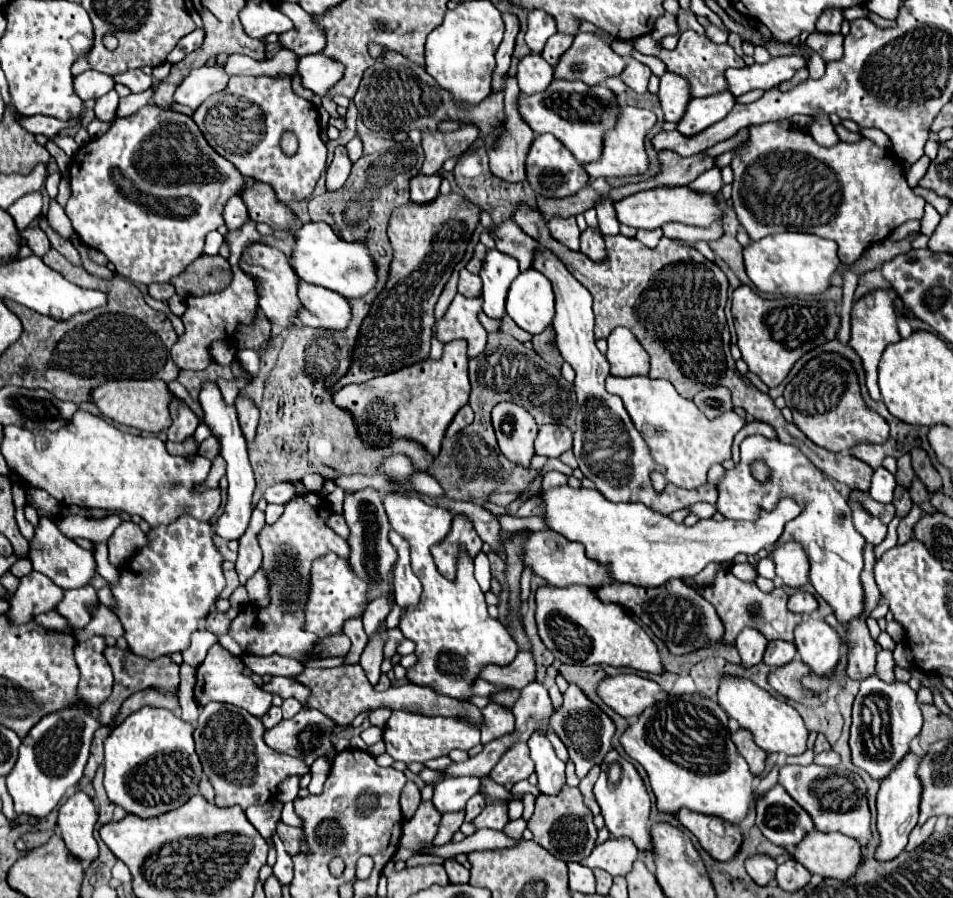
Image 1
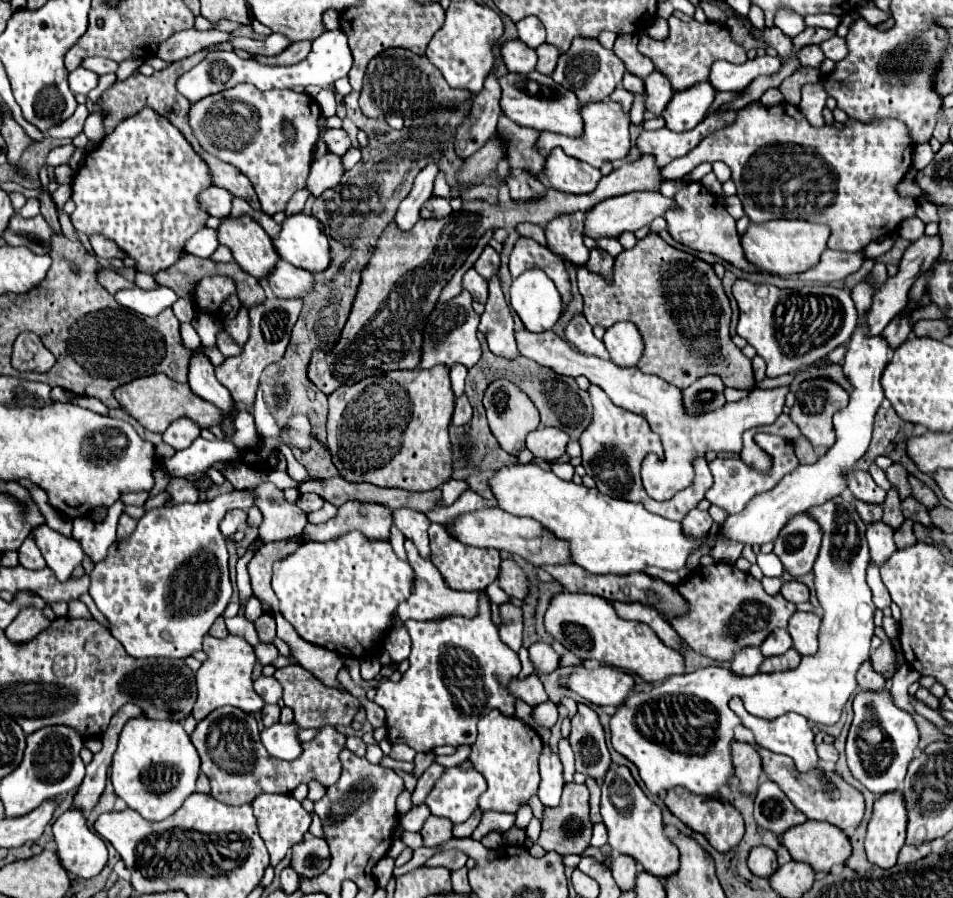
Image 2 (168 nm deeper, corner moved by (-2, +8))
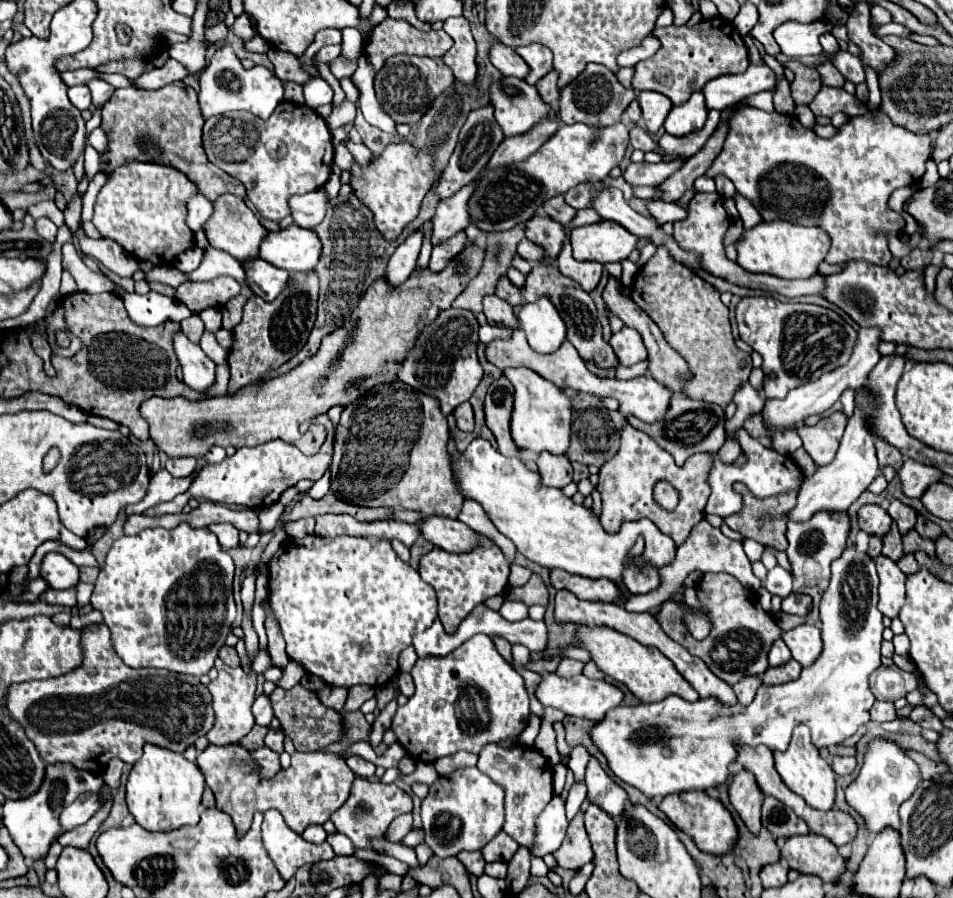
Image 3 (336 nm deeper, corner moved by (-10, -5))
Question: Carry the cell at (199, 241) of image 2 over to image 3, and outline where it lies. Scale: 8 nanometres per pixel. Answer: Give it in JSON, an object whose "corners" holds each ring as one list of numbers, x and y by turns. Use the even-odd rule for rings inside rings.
{"corners":[[188,248,184,254,176,256,172,266,184,274,190,274,192,270,196,270,200,266,200,262,202,262,202,248]]}

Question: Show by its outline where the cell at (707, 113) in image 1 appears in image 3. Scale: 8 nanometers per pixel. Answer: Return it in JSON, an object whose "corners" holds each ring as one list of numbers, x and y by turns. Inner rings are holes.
{"corners":[[692,92,690,100,678,106,672,106,664,128,672,136,684,136,692,130,700,130,704,126,708,116,708,108,704,106,704,94,702,92]]}

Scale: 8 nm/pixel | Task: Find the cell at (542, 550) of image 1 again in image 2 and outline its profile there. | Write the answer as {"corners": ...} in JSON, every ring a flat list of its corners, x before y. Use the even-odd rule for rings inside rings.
{"corners":[[482,509,482,511,474,511,474,513,464,513,464,515,456,517,448,525,448,529,452,529,452,535,458,537,466,545,504,549,508,553,520,555,534,567,574,563,568,541,558,539,554,533,548,533,548,529,544,529,538,521,532,521,530,517,516,517,516,515,504,513,502,509]]}

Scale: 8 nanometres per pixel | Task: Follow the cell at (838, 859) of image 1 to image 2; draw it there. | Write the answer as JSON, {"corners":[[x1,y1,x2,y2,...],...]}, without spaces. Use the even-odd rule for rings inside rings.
{"corners":[[806,821,788,829,782,837,782,845,790,851,794,861,808,863,816,873,828,873,832,865,846,863,852,855,850,839,836,825]]}

